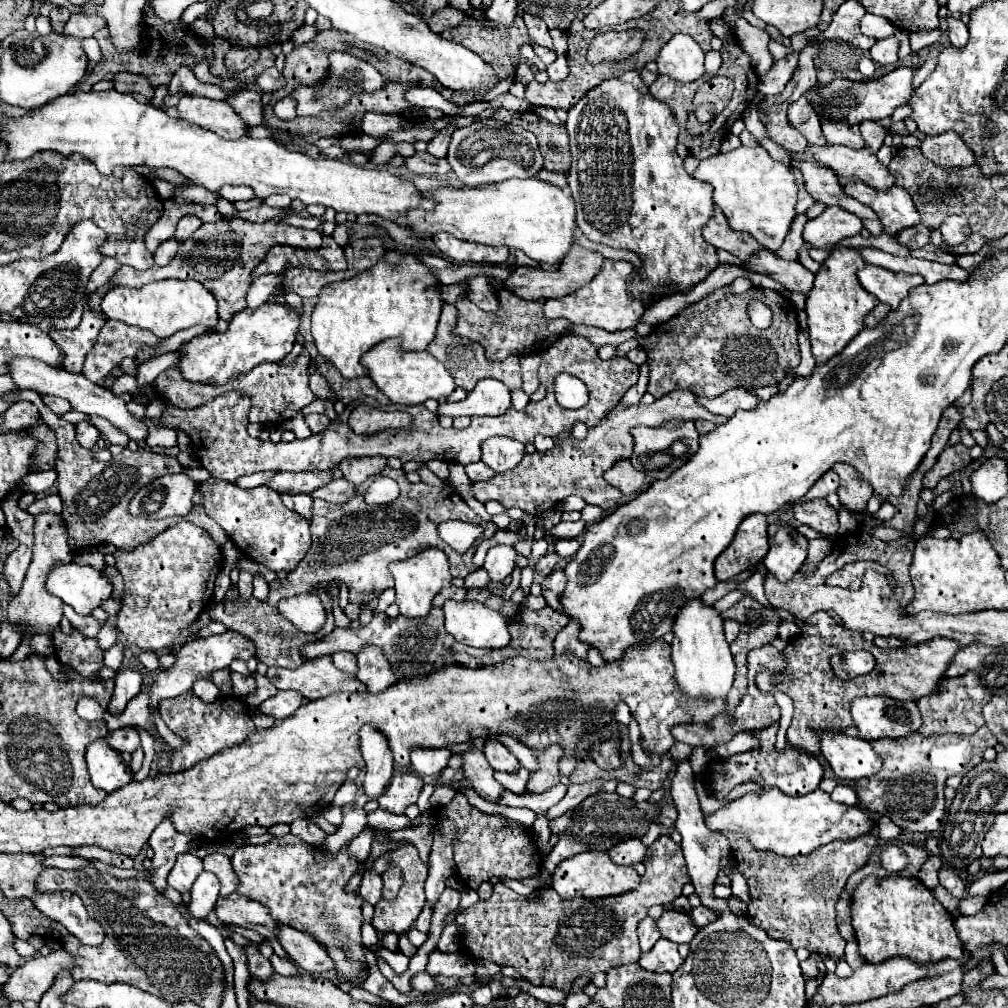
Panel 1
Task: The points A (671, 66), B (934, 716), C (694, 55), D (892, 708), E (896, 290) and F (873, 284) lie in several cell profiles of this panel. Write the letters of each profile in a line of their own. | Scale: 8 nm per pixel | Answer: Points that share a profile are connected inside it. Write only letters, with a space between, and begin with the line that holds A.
A C
B
D
E F

